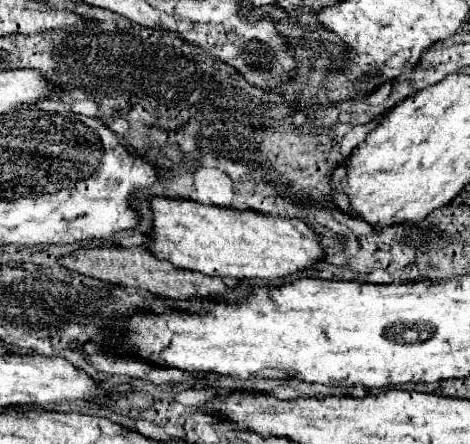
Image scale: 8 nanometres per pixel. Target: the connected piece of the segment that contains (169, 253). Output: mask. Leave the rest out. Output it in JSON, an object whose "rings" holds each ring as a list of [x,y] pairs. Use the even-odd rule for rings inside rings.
{"rings":[[[152,199],[154,211],[154,233],[150,241],[150,251],[158,259],[168,259],[172,265],[180,269],[200,271],[204,275],[216,277],[236,277],[236,279],[284,279],[296,275],[298,271],[306,271],[324,259],[324,249],[320,245],[320,237],[302,221],[302,219],[282,219],[276,215],[256,213],[256,211],[238,211],[214,205],[202,205],[196,201],[184,199]]]}

